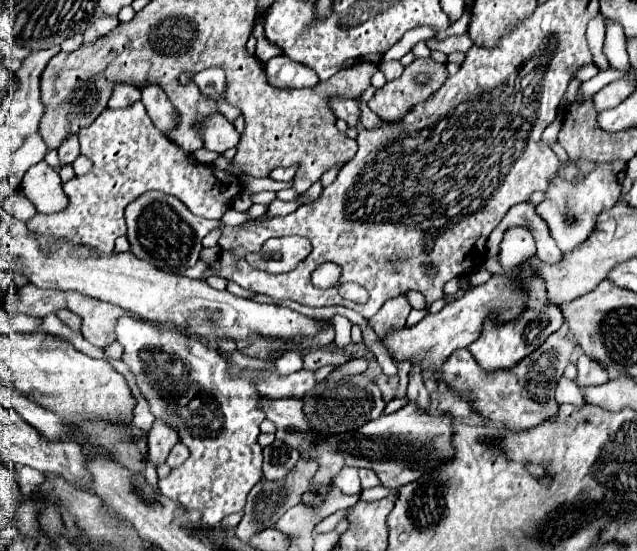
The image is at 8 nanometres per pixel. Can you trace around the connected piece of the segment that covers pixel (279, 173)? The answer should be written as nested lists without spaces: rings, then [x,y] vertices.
[[[298,165],[289,168],[278,168],[270,173],[270,177],[276,181],[289,182],[294,178],[296,170],[298,170]]]

